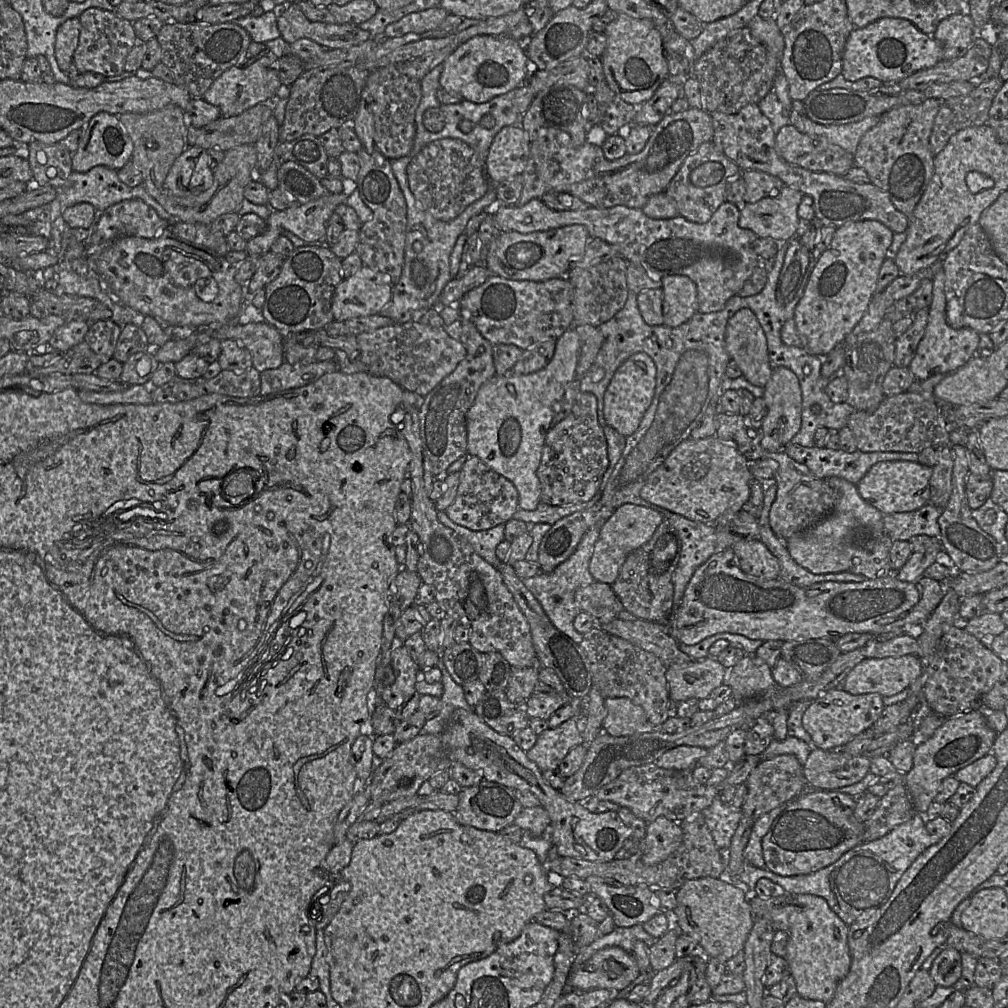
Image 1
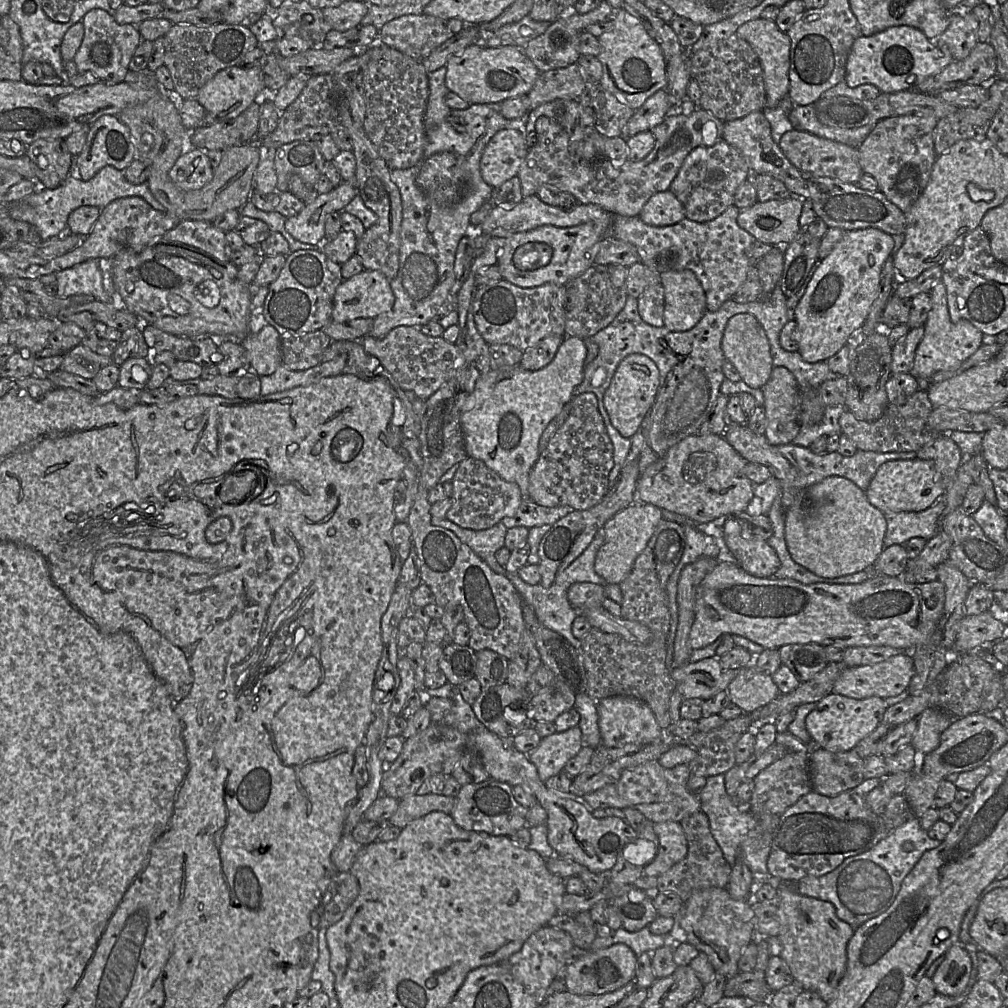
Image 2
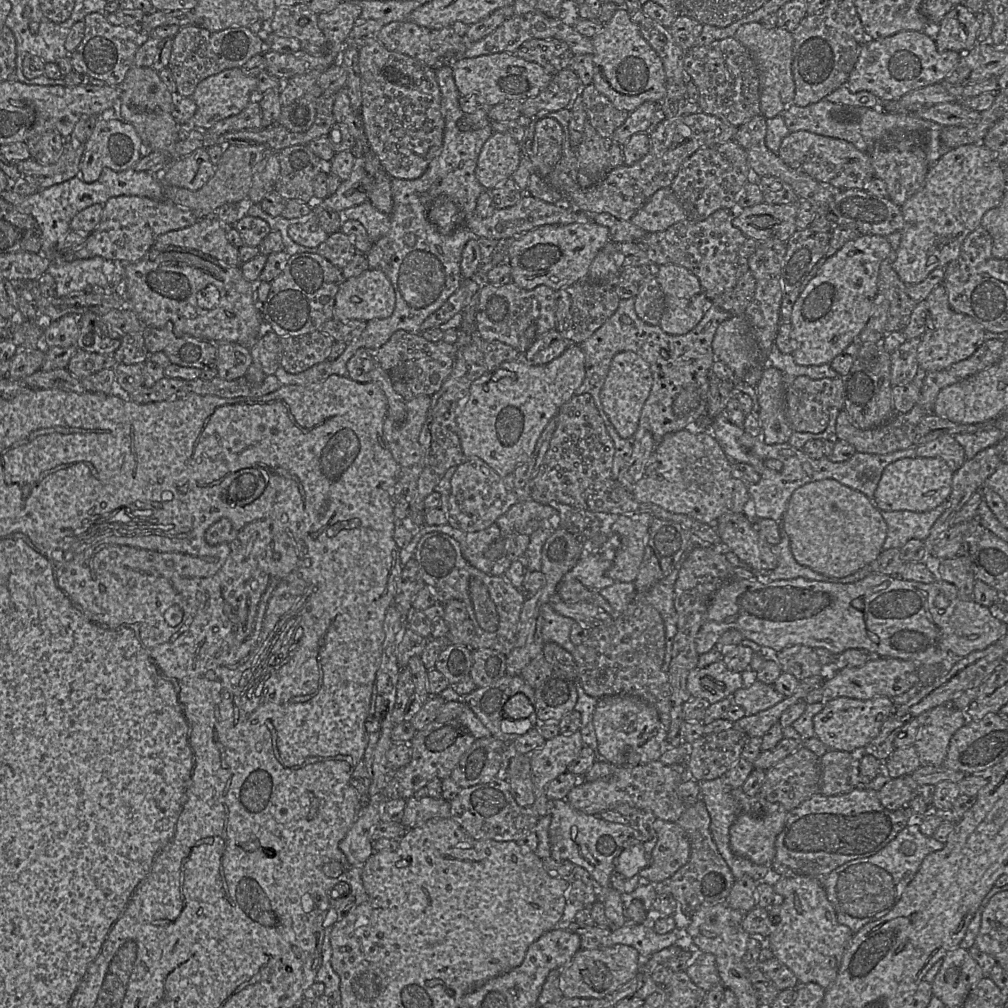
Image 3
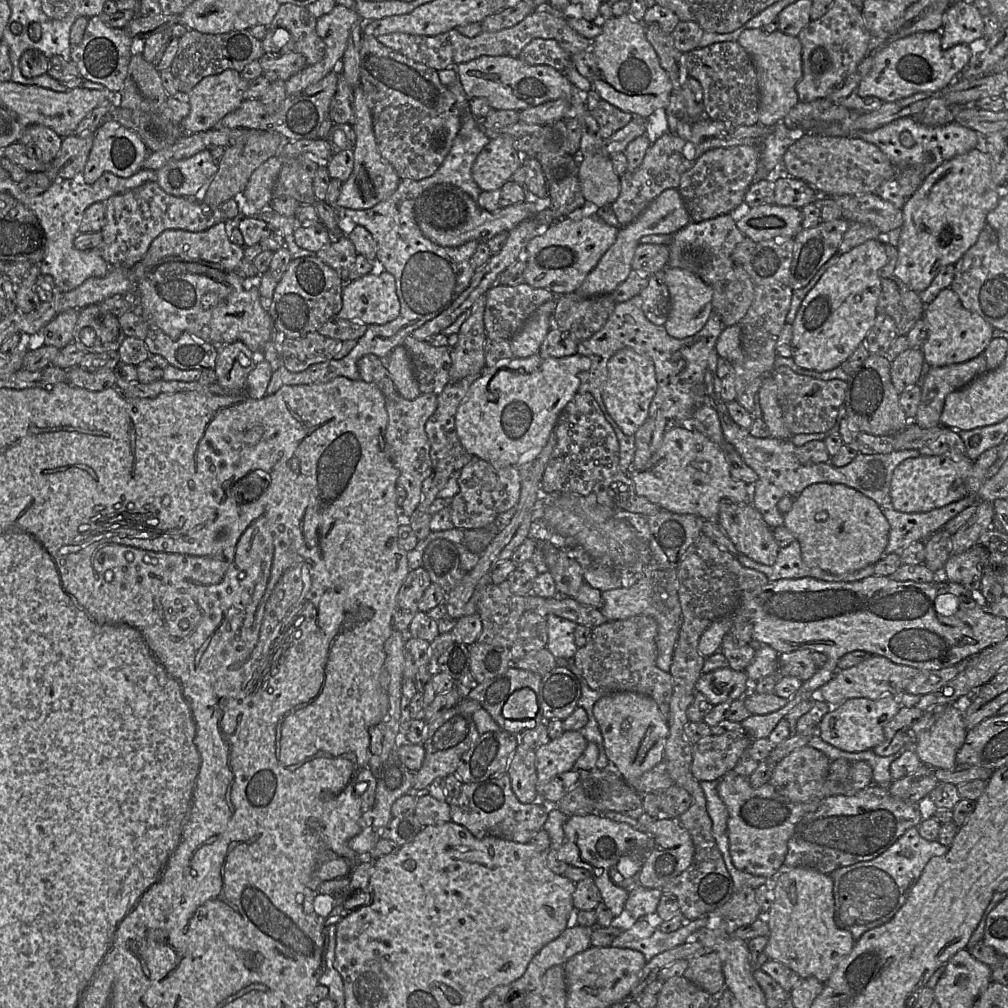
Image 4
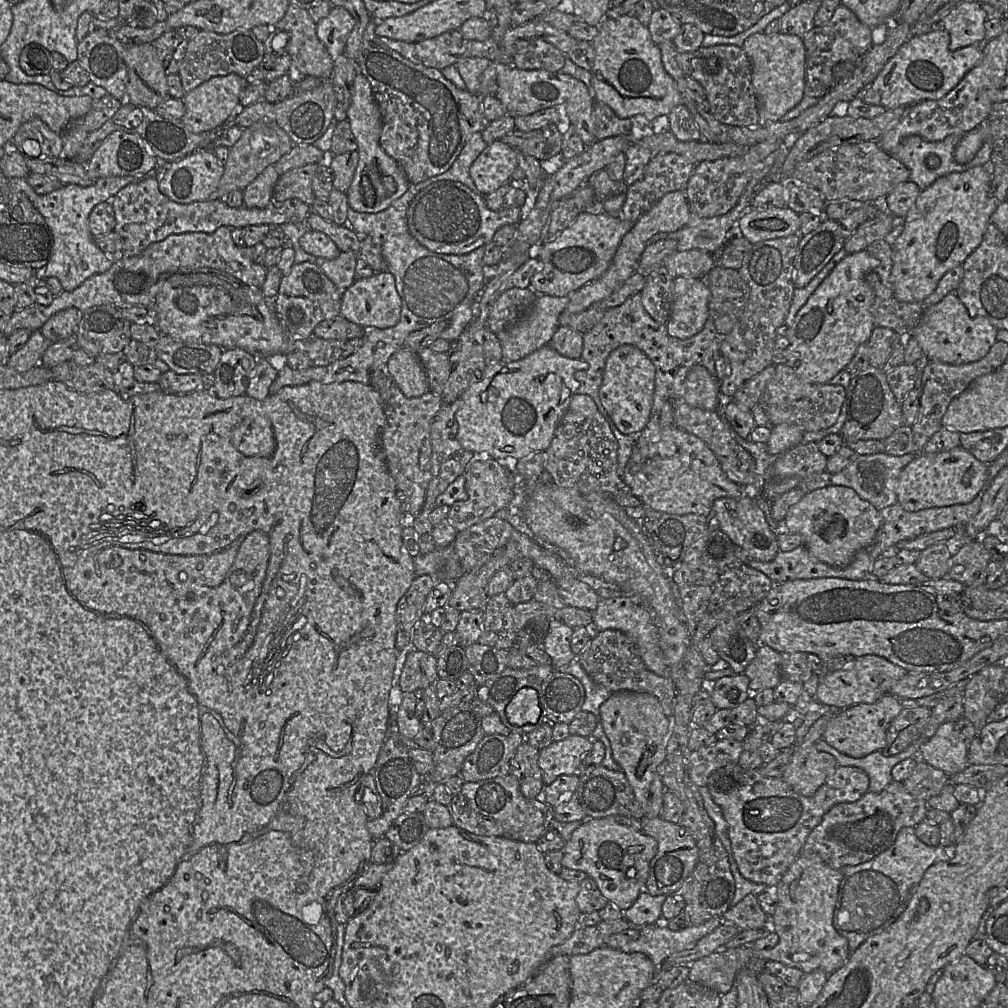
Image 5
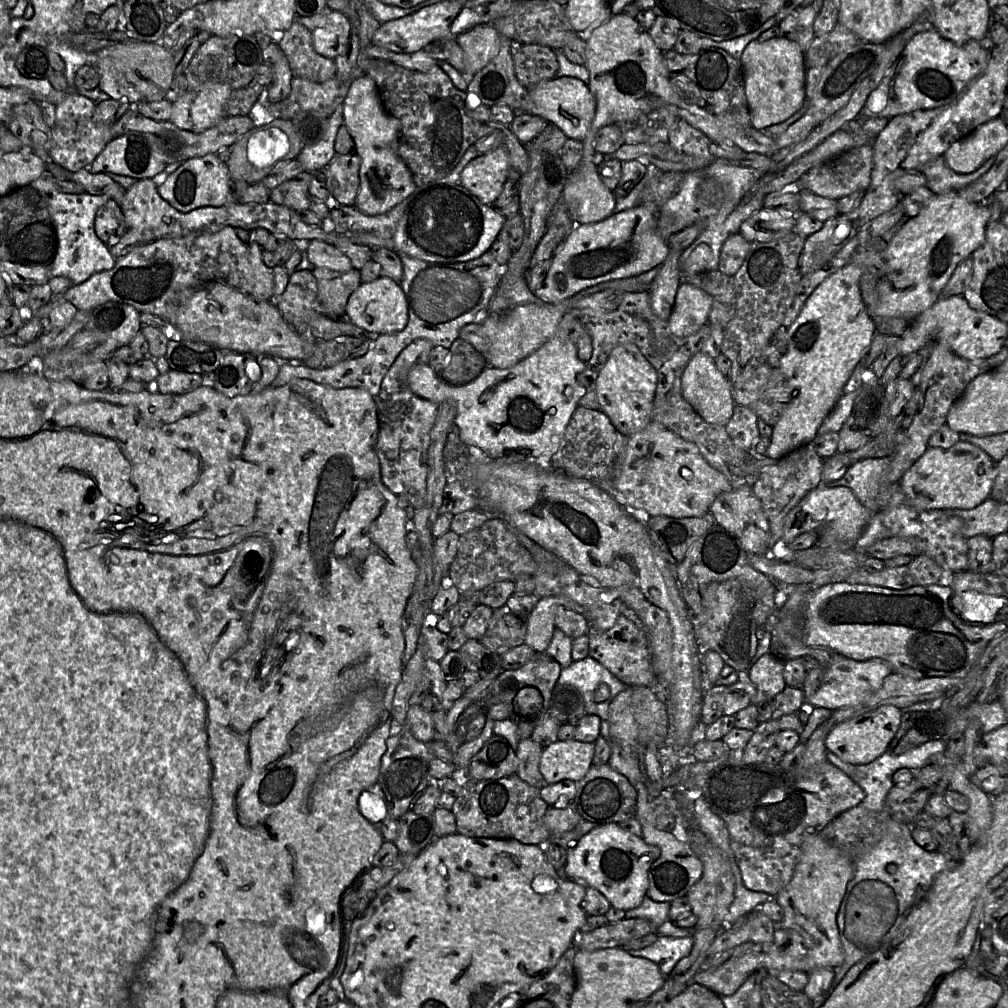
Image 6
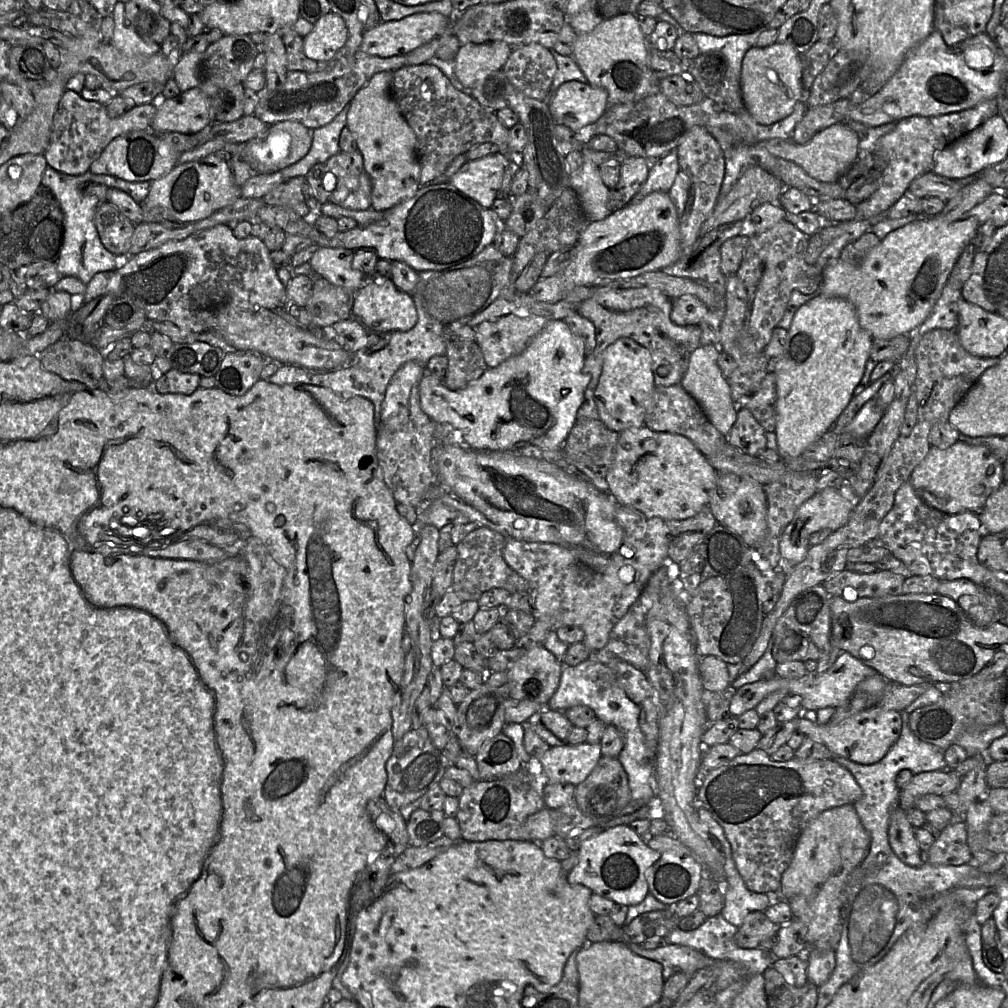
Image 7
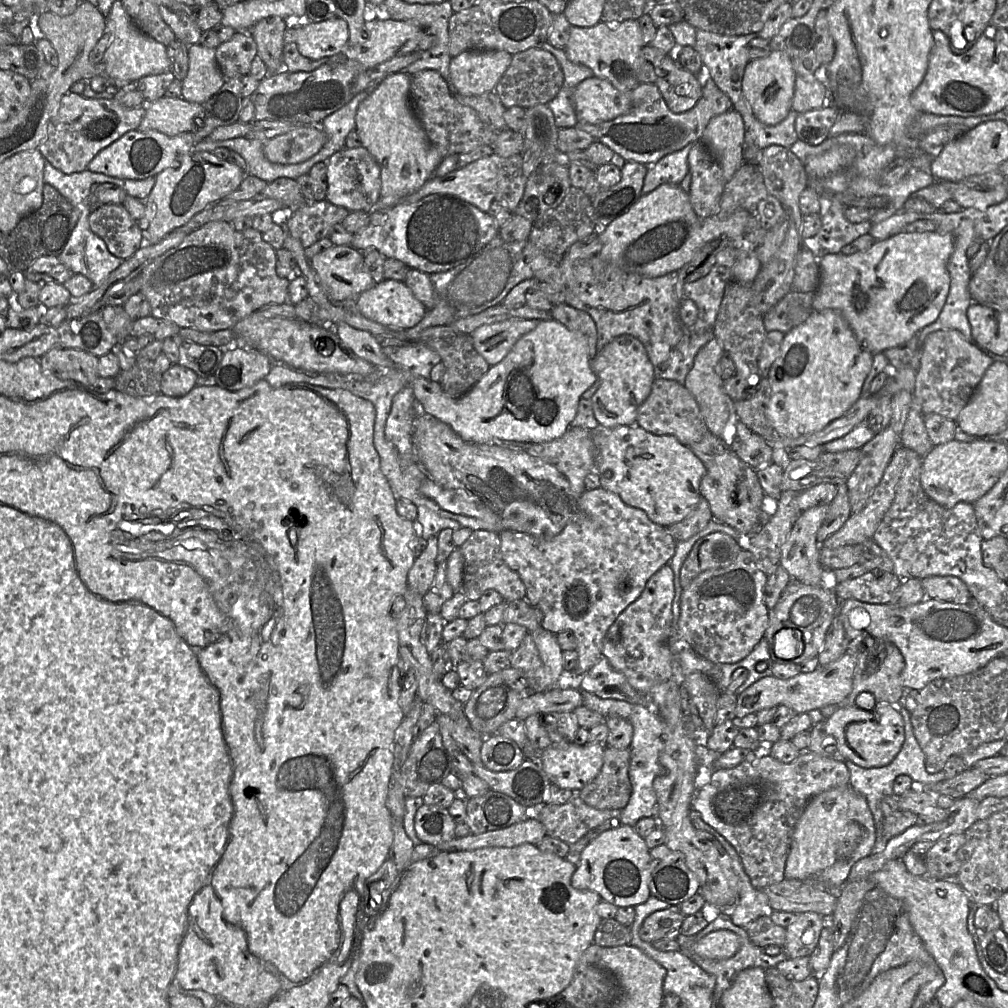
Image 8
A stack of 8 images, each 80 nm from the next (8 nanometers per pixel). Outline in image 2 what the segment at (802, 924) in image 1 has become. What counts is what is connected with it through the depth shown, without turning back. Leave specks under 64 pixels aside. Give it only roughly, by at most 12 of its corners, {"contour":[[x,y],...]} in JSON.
{"contour":[[777,886],[780,957],[830,1002],[854,930],[832,903]]}

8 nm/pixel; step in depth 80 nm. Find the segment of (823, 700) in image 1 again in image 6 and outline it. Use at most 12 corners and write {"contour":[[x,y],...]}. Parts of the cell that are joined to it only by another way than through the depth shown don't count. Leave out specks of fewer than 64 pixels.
{"contour":[[882,705],[835,726],[826,749],[852,764],[885,753],[902,710]]}

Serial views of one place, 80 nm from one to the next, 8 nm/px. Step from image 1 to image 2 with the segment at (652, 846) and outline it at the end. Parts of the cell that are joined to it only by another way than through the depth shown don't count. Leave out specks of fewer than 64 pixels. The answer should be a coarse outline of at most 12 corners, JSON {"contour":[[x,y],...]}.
{"contour":[[679,822],[654,823],[658,845],[643,864],[657,877],[685,858],[687,839]]}

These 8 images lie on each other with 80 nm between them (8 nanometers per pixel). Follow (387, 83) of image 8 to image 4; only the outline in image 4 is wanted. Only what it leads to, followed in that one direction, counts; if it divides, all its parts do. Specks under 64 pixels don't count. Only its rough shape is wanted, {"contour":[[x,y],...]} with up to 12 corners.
{"contour":[[362,86],[354,88],[354,169],[338,209],[389,198],[400,178],[380,154]]}

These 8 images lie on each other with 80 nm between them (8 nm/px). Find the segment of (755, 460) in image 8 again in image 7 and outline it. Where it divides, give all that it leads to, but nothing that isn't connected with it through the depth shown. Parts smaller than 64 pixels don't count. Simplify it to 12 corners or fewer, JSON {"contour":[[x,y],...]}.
{"contour":[[744,406],[726,437],[752,456],[767,448],[765,430]]}

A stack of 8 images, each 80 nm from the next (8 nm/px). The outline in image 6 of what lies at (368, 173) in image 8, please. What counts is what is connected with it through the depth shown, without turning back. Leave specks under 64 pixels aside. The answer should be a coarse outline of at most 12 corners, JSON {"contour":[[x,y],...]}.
{"contour":[[335,155],[327,165],[331,200],[355,206],[361,157]]}

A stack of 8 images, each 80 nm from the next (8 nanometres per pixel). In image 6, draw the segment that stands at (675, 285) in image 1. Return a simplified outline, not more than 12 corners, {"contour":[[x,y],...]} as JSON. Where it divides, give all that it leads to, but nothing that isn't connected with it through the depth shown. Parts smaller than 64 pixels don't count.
{"contour":[[681,282],[668,320],[678,337],[709,322],[709,294]]}

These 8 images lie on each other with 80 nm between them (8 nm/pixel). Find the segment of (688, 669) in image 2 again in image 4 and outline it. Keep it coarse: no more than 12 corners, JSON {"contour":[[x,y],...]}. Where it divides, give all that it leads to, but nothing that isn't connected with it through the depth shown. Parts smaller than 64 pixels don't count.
{"contour":[[745,671],[702,673],[696,693],[712,705],[741,699],[752,687]]}

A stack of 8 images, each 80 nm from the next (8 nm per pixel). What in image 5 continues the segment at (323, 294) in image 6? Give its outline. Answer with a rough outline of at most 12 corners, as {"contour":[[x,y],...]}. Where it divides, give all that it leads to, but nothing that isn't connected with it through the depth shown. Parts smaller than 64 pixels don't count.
{"contour":[[358,254],[316,258],[324,274],[344,293],[355,282]]}

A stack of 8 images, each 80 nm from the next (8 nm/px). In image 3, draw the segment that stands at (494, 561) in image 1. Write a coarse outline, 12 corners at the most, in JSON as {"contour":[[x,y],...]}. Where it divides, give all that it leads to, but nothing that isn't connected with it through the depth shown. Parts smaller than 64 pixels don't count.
{"contour":[[496,522],[475,532],[449,523],[429,525],[453,537],[471,566],[491,573],[486,552],[503,538]]}

